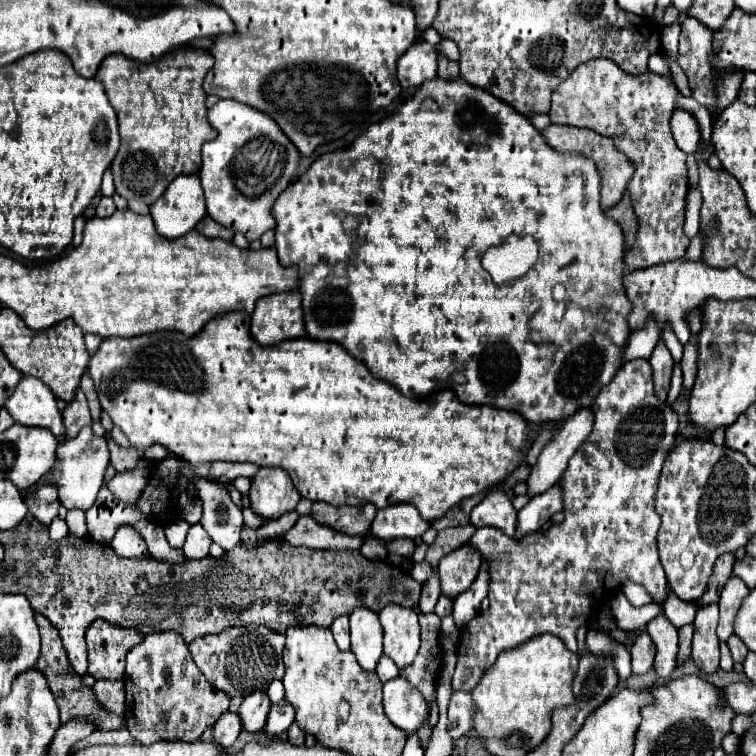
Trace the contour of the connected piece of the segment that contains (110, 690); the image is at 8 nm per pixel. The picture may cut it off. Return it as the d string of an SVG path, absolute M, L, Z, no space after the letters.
M99 680L93 686L93 692L97 700L111 712L123 716L125 714L125 690L123 690L123 680L111 682L111 680Z

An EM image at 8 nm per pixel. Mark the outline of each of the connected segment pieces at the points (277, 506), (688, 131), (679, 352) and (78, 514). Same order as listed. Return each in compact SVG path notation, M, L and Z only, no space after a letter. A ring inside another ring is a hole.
M261 468L251 484L251 508L263 518L279 518L295 508L301 494L281 468Z
M675 110L673 118L671 118L671 130L673 130L673 138L677 140L677 146L681 146L681 150L685 152L695 152L697 144L699 144L699 130L697 130L697 120L695 116L691 116L685 110Z
M665 330L665 334L661 334L661 340L665 342L665 346L671 352L674 362L681 362L683 356L683 345L673 334L673 330Z
M69 510L67 518L65 518L69 532L77 538L87 538L87 520L85 520L85 512L82 510Z

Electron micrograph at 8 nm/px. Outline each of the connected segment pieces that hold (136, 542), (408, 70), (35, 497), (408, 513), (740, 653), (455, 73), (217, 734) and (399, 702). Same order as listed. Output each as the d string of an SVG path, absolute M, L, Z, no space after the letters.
M121 526L117 528L113 540L111 540L113 552L123 558L133 558L133 560L145 560L153 558L145 540L131 528L131 526Z
M417 42L417 46L413 44L413 48L407 50L397 60L397 78L403 88L417 88L427 80L437 78L437 50L435 50L435 46L431 46L427 42Z
M41 486L25 498L25 504L41 524L49 526L61 508L61 502L57 498L57 486Z
M393 504L377 512L371 532L381 540L395 538L419 538L431 524L417 514L417 510L409 504Z
M733 634L733 638L729 638L729 640L727 640L727 646L729 646L729 650L731 650L731 654L733 654L733 660L735 660L735 662L743 662L743 660L745 660L745 656L747 656L749 648L745 646L745 642L743 642L739 636L735 636L735 634Z
M439 56L439 78L443 78L443 80L457 80L459 78L459 64Z
M225 712L215 724L213 724L213 744L221 746L223 750L231 748L241 732L241 722L235 712Z
M395 678L383 684L383 708L387 718L405 734L413 734L429 712L421 693L410 688L405 678Z

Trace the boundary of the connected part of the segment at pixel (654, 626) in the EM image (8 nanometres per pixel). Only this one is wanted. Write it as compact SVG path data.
M659 614L647 624L647 634L651 636L657 654L655 654L655 672L659 678L669 678L677 668L677 652L679 652L679 638L677 628L669 622L665 614Z

